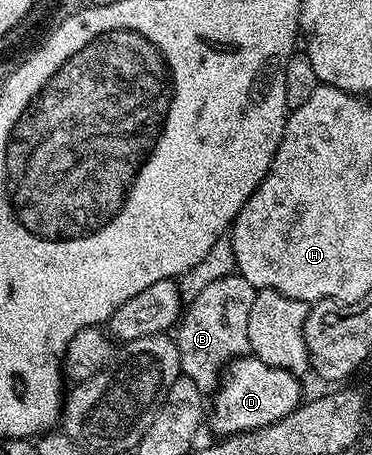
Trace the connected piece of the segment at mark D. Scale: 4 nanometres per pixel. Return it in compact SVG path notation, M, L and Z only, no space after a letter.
M253 354L231 360L212 396L213 429L223 437L228 437L235 432L251 432L280 422L303 403L302 384L298 380L301 379L295 373L268 366L268 362L260 362L260 358Z

